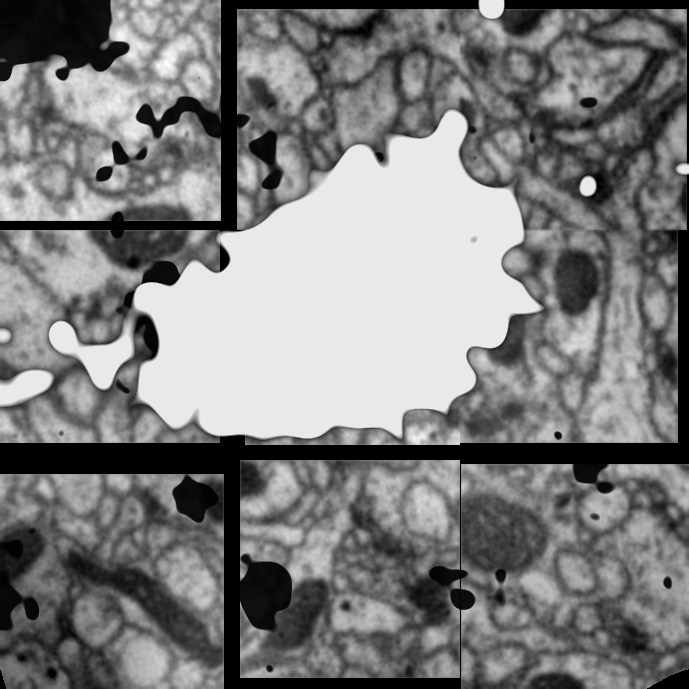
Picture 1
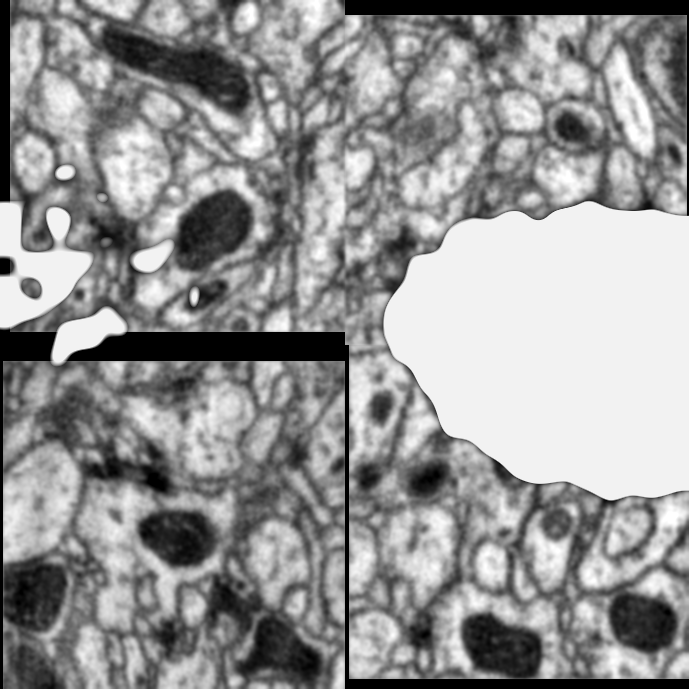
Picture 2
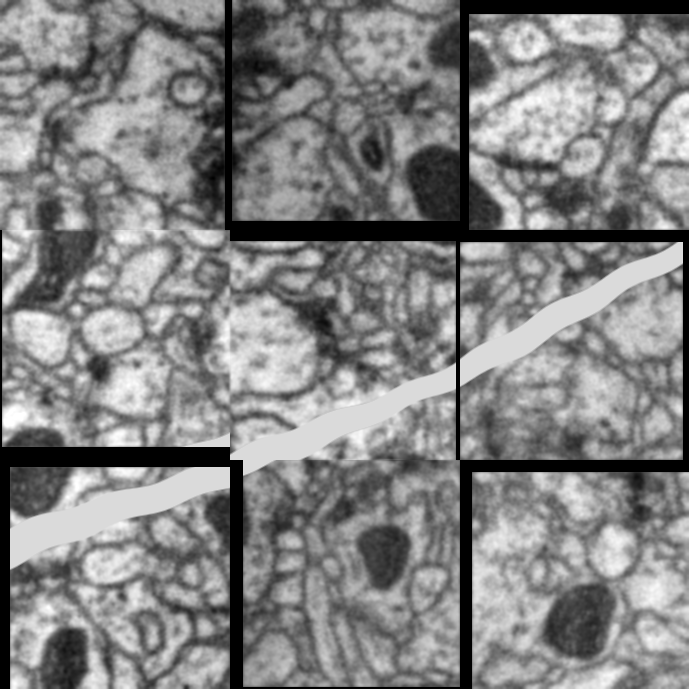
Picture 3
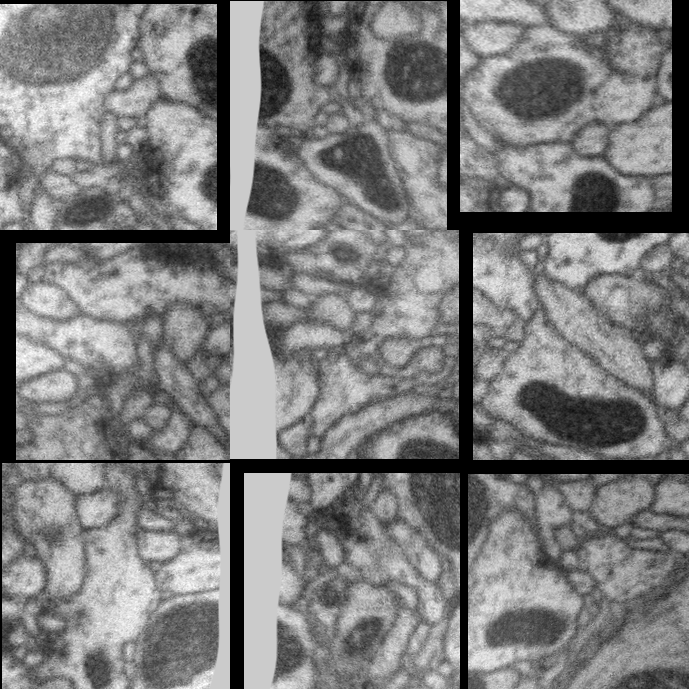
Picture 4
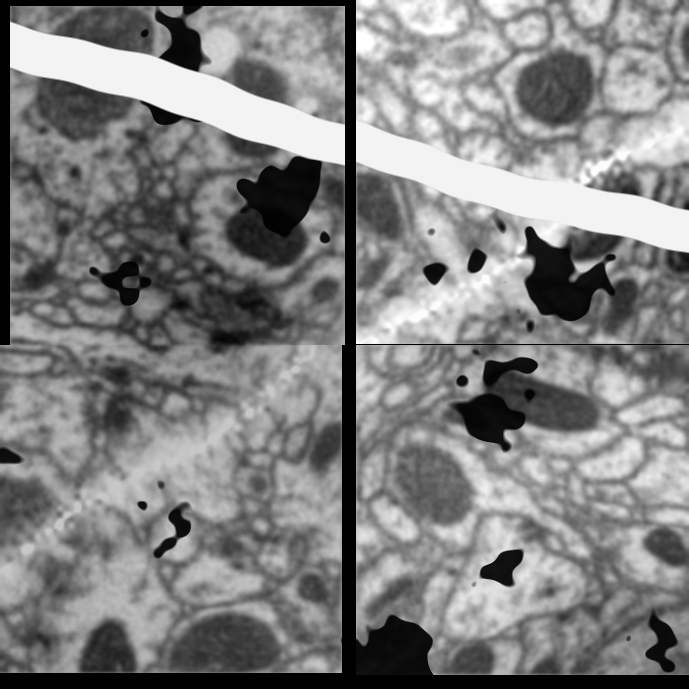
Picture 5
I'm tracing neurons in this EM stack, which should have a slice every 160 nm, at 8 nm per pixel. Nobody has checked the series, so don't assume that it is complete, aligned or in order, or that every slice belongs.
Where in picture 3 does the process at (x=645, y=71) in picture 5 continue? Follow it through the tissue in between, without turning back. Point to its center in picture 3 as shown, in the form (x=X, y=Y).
(x=613, y=104)

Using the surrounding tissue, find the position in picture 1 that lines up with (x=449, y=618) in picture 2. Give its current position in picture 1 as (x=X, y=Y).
(x=356, y=62)

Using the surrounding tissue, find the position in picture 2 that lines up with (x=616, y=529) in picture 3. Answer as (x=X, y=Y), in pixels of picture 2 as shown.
(x=489, y=97)

